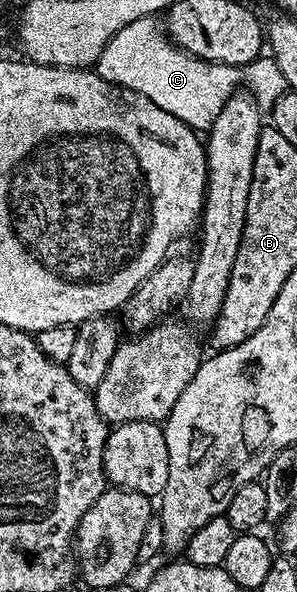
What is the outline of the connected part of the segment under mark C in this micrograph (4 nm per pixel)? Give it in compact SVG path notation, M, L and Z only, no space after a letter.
M156 18L140 19L131 21L131 25L123 25L123 29L116 31L107 41L103 53L99 53L95 64L95 70L103 81L118 83L120 87L131 89L135 93L143 93L147 101L155 101L159 109L167 109L179 121L183 121L188 127L193 128L198 133L208 132L209 127L219 117L219 109L235 94L237 82L240 81L242 72L235 67L228 67L222 63L209 63L205 59L200 59L194 55L188 55L170 40L168 34L157 24Z

